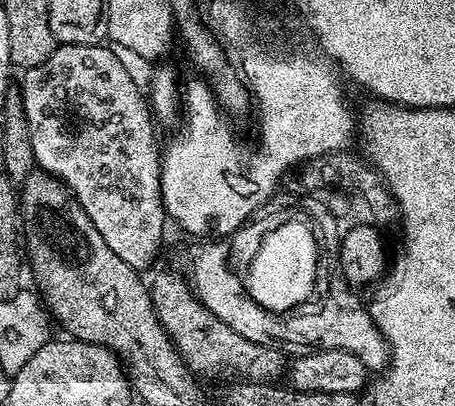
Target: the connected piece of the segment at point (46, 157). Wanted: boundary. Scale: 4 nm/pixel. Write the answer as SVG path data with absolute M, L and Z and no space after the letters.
M104 43L60 45L46 63L23 74L24 82L19 82L18 88L37 166L72 190L77 203L86 215L90 215L90 223L98 227L98 235L106 239L106 247L110 247L122 263L130 263L132 269L145 271L155 263L164 245L166 214L160 186L162 149L159 144L156 146L156 129L152 126L154 114L149 98L145 90L143 93L136 86L123 59L115 48Z

